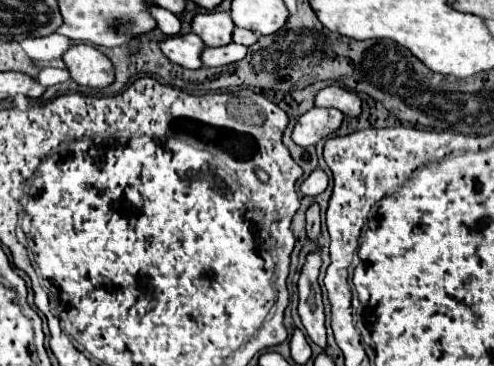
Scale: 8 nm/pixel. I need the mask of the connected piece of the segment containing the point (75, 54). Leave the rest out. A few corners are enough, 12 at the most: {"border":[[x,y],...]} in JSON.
{"border":[[71,45],[63,61],[71,79],[103,89],[111,61],[91,45]]}

